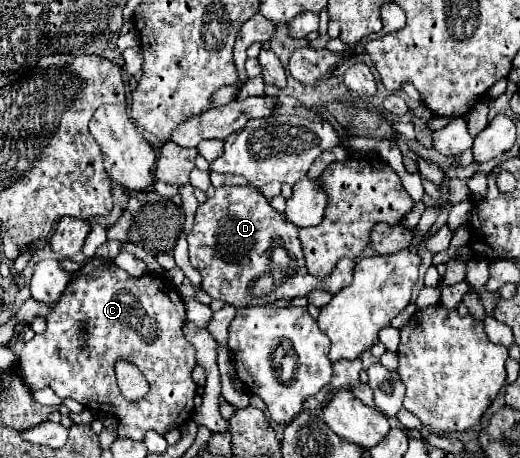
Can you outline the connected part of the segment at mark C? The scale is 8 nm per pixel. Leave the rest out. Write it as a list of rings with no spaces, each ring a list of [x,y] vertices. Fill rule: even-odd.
[[[105,265],[95,269],[91,275],[77,277],[73,283],[67,285],[59,303],[47,317],[47,331],[43,335],[35,335],[31,341],[25,343],[19,355],[21,377],[25,377],[31,391],[49,385],[61,399],[73,397],[91,411],[119,417],[121,419],[119,437],[143,441],[143,435],[149,429],[163,435],[171,429],[177,429],[181,423],[185,423],[191,417],[193,397],[197,393],[197,385],[191,379],[191,371],[197,365],[195,349],[183,335],[183,323],[185,323],[185,305],[171,283],[149,273],[141,277],[131,277],[127,271],[115,265]],[[77,323],[87,323],[89,329],[89,341],[85,349],[79,349],[79,339],[71,331]],[[117,359],[127,359],[135,363],[147,377],[151,391],[143,399],[127,401],[119,393],[115,373],[113,373],[113,365]]]

